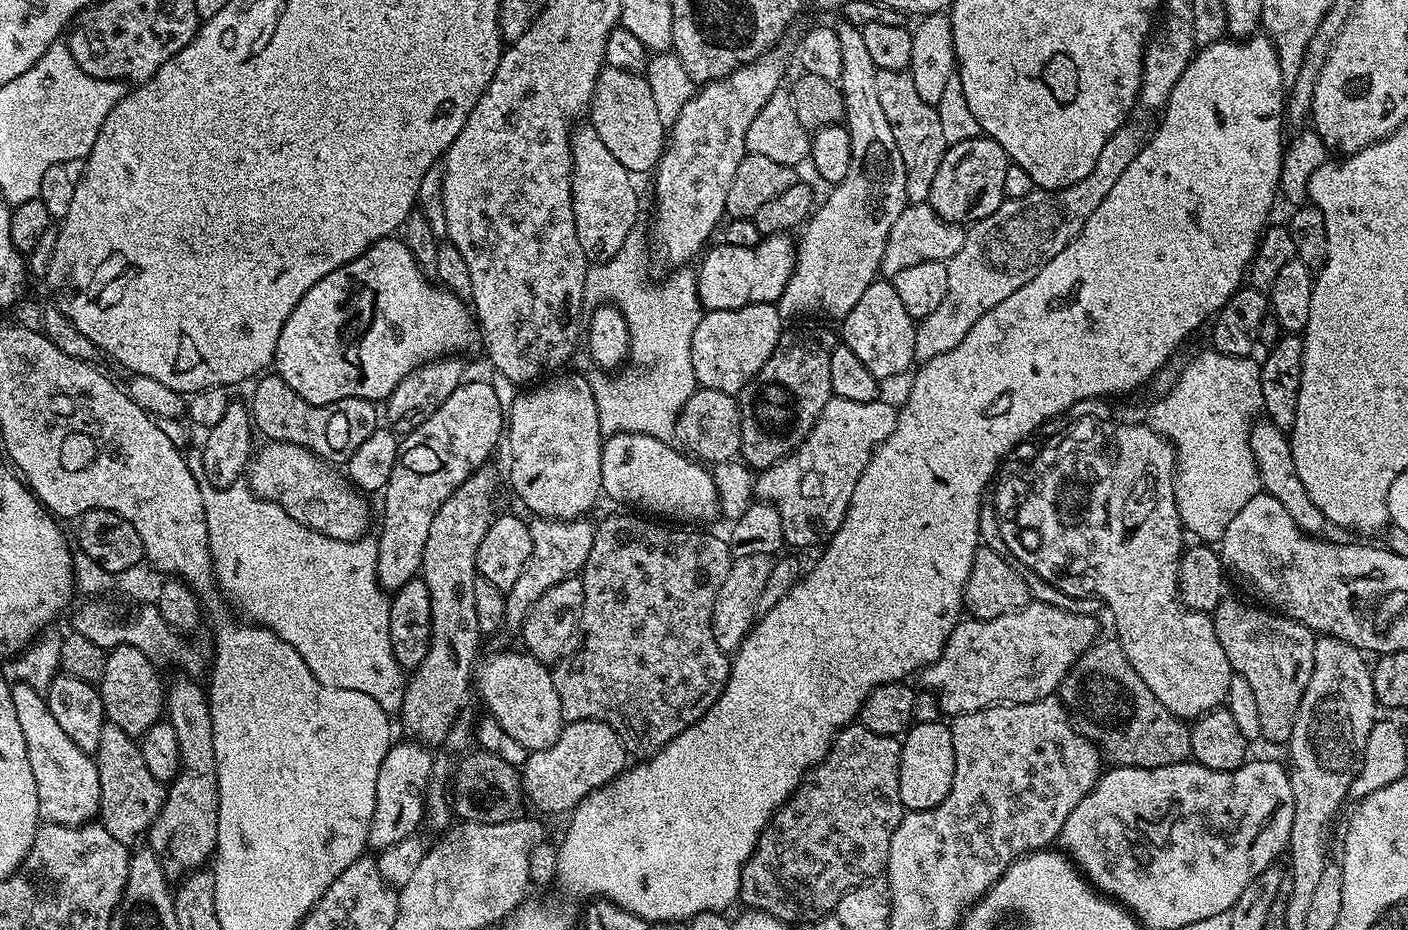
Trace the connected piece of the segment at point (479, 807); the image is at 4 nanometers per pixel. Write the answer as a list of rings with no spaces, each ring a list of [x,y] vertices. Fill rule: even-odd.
[[[468,750],[455,761],[450,776],[452,811],[461,821],[474,824],[501,824],[515,820],[526,808],[522,772],[517,765],[502,762],[494,754],[483,750]]]

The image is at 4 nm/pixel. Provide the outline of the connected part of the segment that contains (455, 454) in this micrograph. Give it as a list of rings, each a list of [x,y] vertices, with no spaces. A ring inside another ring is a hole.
[[[469,379],[463,384],[459,384],[414,430],[409,436],[403,437],[399,441],[396,449],[396,461],[394,470],[390,470],[390,482],[385,486],[382,499],[384,499],[384,533],[378,536],[376,545],[378,546],[378,562],[376,563],[376,578],[380,581],[381,588],[385,590],[395,590],[401,588],[406,582],[417,579],[422,550],[426,546],[426,534],[430,534],[430,522],[434,518],[436,511],[474,474],[479,468],[485,467],[492,456],[492,451],[496,448],[496,443],[500,440],[500,435],[506,432],[506,408],[500,405],[500,396],[484,380]]]

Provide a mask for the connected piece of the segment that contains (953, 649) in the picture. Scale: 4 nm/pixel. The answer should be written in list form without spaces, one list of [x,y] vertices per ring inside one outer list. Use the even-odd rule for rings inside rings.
[[[1029,602],[1025,608],[1020,609],[1018,612],[1011,612],[1010,614],[999,616],[993,620],[965,619],[963,622],[957,624],[955,630],[948,635],[948,640],[944,643],[943,654],[941,654],[934,663],[929,664],[927,668],[923,669],[923,687],[938,697],[939,707],[943,709],[943,711],[945,708],[945,710],[948,711],[948,714],[977,712],[983,708],[990,708],[998,704],[1029,704],[1035,700],[1051,697],[1053,693],[1059,689],[1060,683],[1064,681],[1066,673],[1072,669],[1072,663],[1075,662],[1075,660],[1077,660],[1088,648],[1097,643],[1098,635],[1096,636],[1096,619],[1097,617],[1095,615],[1083,616],[1077,612],[1060,610],[1058,606],[1037,604],[1035,602]]]

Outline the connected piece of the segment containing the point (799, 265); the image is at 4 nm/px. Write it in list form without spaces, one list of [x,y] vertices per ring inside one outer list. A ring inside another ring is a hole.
[[[840,22],[835,25],[836,33],[838,34],[838,42],[842,46],[842,74],[840,75],[840,79],[838,81],[838,87],[842,95],[844,96],[844,118],[843,123],[846,125],[848,129],[848,141],[850,142],[850,150],[852,151],[852,157],[850,158],[850,166],[846,170],[846,178],[840,184],[835,185],[831,189],[832,192],[828,197],[824,200],[824,205],[817,207],[815,211],[813,211],[810,219],[803,225],[802,233],[804,232],[804,237],[801,238],[800,244],[798,240],[798,247],[795,249],[796,254],[796,267],[792,270],[792,277],[788,279],[788,284],[784,288],[784,292],[780,295],[780,299],[778,301],[778,307],[780,310],[781,317],[788,318],[788,316],[836,316],[836,318],[843,318],[846,313],[852,309],[854,306],[854,302],[858,302],[858,298],[862,298],[862,294],[866,294],[866,290],[872,285],[872,281],[877,279],[878,273],[880,271],[880,262],[882,260],[882,254],[884,253],[884,247],[886,246],[886,238],[890,234],[890,226],[894,226],[894,222],[898,218],[898,214],[902,214],[902,210],[908,204],[908,199],[906,198],[906,170],[902,166],[902,154],[898,154],[898,142],[894,142],[894,133],[890,131],[890,122],[886,122],[886,114],[882,111],[882,105],[878,102],[878,82],[876,81],[876,73],[877,69],[872,63],[869,54],[866,51],[866,38],[864,37],[863,31],[861,29],[856,28],[854,25],[847,22]]]

